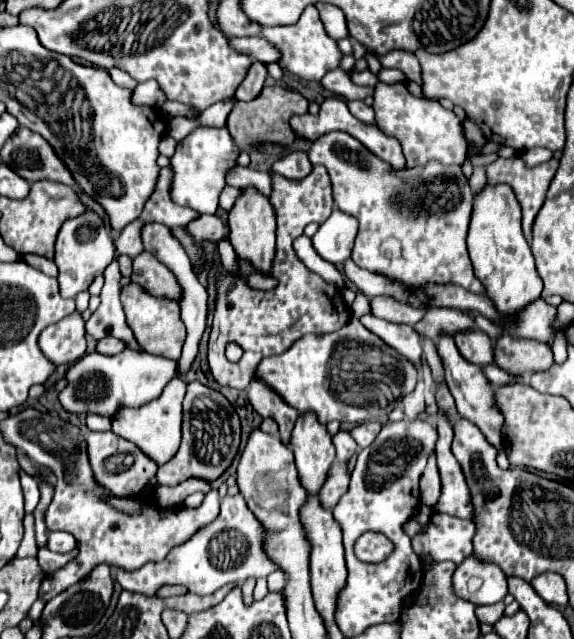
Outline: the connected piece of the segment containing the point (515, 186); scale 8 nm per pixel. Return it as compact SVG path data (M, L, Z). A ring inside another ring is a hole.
M514 157L514 159L496 159L494 163L486 165L486 177L488 177L488 185L500 185L500 183L506 183L512 187L512 191L516 193L516 199L522 207L522 231L524 231L524 237L526 241L530 243L532 241L532 223L544 203L544 197L546 197L546 191L548 191L548 185L554 177L558 169L558 159L550 159L546 163L540 163L532 169L528 169L520 157Z

